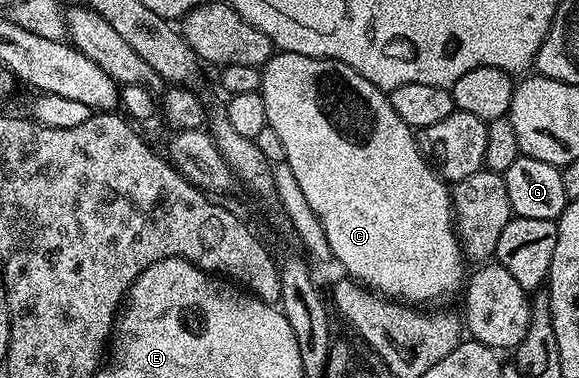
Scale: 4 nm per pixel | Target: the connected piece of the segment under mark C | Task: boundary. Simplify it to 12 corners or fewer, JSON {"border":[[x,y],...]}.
{"border":[[276,51],[259,93],[334,263],[465,284],[451,188],[388,93]]}

